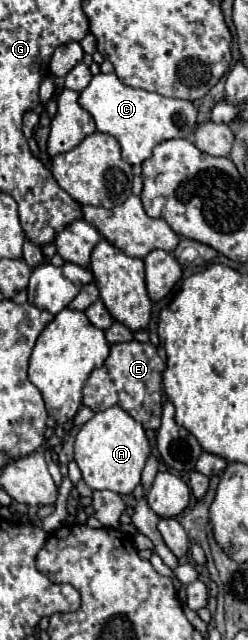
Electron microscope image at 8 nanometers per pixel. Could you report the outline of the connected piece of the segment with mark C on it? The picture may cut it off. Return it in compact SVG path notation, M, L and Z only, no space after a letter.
M116 74L94 76L92 82L80 92L80 104L92 114L98 132L112 134L120 142L122 156L130 164L142 164L150 158L156 144L172 138L188 138L198 128L198 108L190 100L168 98L156 92L126 86Z

